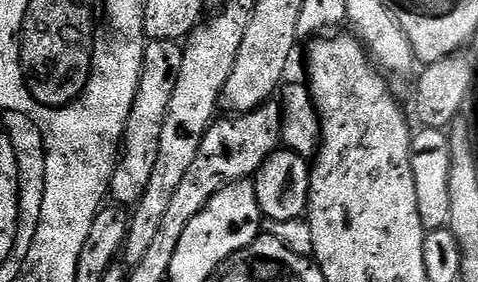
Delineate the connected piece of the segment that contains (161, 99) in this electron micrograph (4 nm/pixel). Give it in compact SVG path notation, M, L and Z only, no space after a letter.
M150 41L146 46L140 83L108 190L109 196L115 197L119 206L137 205L148 187L148 179L152 179L156 151L160 151L160 131L164 131L164 115L168 115L168 103L172 103L172 91L176 91L176 83L180 79L180 63L184 63L182 50L183 46L177 41Z

